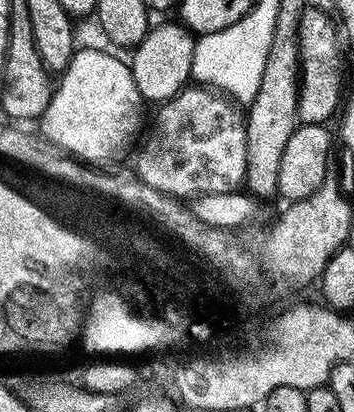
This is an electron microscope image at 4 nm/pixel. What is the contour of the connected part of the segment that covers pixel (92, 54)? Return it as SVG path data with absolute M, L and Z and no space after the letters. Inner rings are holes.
M89 48L80 49L73 55L73 60L62 75L62 82L58 83L54 91L53 100L40 121L40 131L45 139L52 144L64 148L70 156L90 165L109 166L116 160L121 160L133 148L137 135L141 132L141 106L145 101L135 84L132 67L101 50Z

